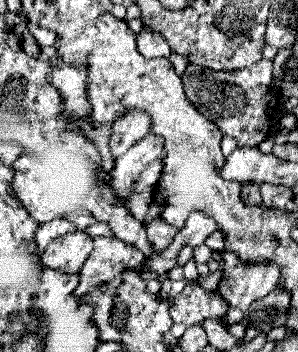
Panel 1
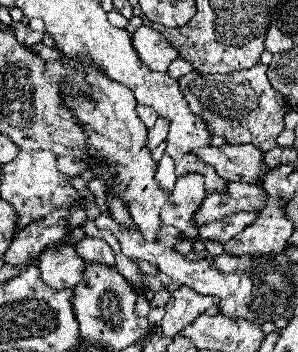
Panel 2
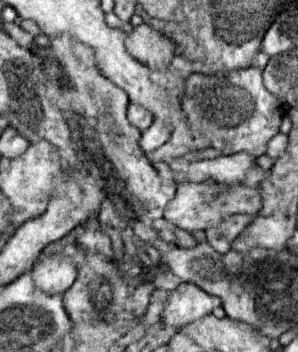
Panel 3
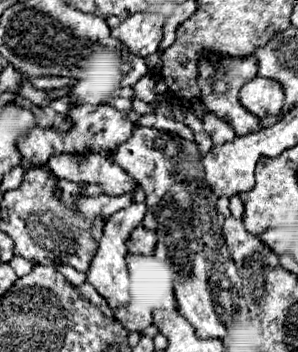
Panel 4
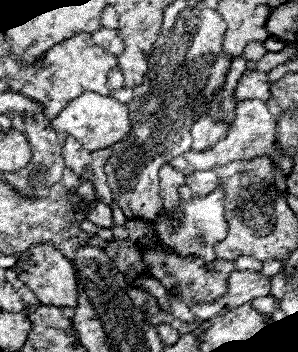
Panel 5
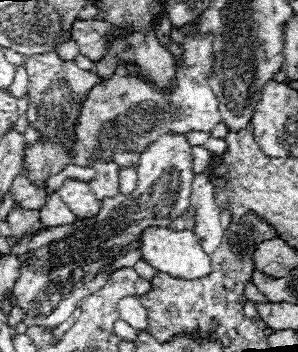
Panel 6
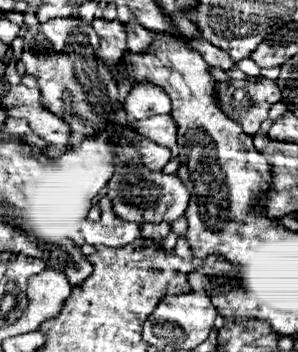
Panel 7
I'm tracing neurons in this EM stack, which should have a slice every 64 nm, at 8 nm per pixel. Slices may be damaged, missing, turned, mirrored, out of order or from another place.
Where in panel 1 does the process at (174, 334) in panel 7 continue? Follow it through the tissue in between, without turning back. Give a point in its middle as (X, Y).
(193, 306)

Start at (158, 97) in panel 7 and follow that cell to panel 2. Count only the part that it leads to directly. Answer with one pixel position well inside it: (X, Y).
(148, 116)

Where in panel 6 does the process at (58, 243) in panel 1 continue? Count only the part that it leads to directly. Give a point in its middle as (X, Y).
(274, 257)

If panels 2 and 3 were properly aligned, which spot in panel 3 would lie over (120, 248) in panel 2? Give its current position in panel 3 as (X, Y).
(122, 244)

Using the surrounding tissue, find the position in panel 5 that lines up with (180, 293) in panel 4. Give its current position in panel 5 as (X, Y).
(210, 71)

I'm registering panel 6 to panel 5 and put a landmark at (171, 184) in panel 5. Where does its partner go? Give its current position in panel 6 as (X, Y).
(128, 165)

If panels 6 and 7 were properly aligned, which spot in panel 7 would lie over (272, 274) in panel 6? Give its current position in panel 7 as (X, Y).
(32, 280)

